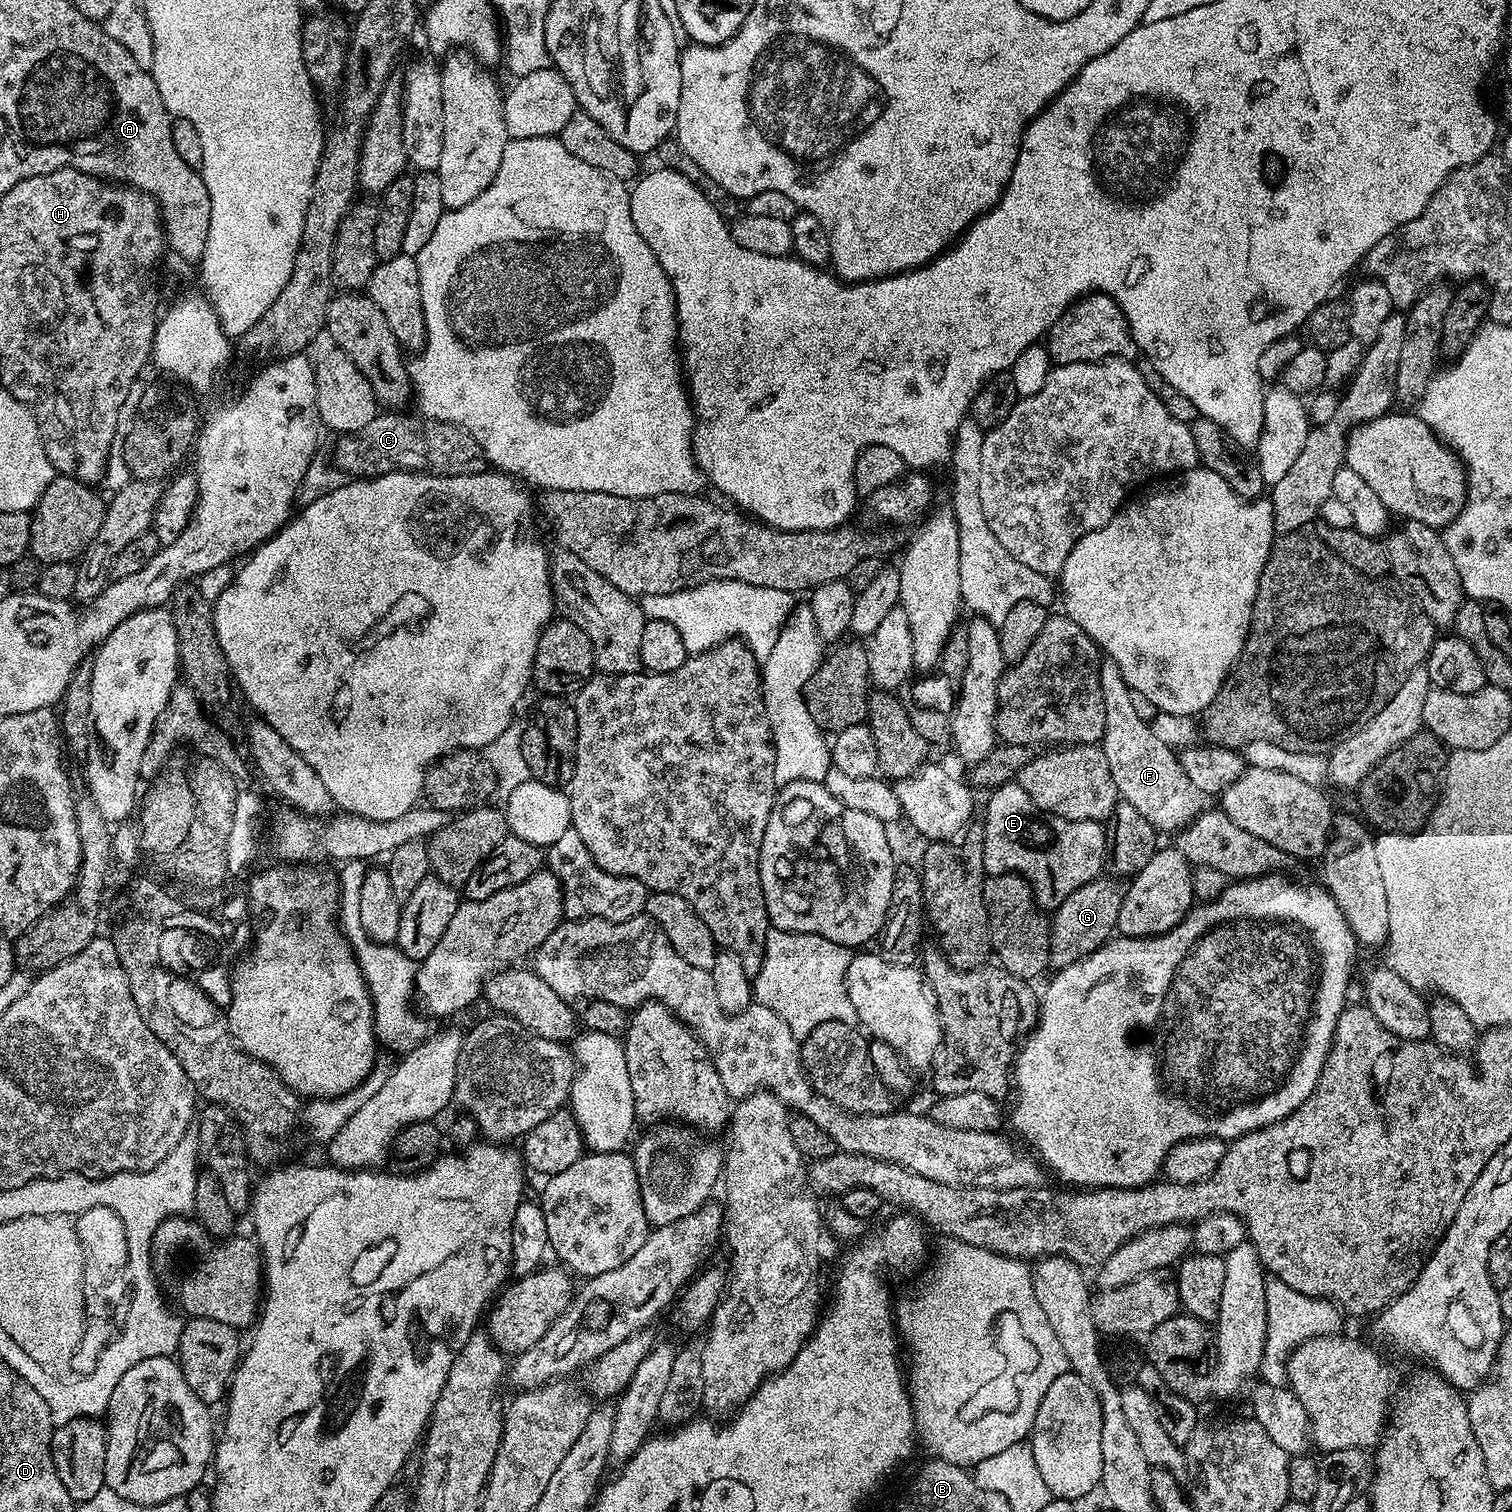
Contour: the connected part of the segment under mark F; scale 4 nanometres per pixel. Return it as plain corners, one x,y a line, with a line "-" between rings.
1101,659
1100,681
1102,702
1106,702
1106,730
1102,747
1106,762
1110,762
1110,774
1114,774
1116,789
1120,791
1120,800
1134,806
1146,822
1156,827
1157,833
1179,833
1209,807
1209,793
1198,790
1198,786
1190,782
1179,755
1154,735
1147,719
1140,717
1143,715
1141,709
1134,706
1133,691
1114,661

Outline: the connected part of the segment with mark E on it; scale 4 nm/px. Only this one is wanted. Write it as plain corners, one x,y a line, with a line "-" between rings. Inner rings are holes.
1018,782
1001,784
991,789
988,809
984,812
984,871
988,876
1001,876
1015,872
1032,885
1033,891
1045,905
1055,905
1066,899
1074,890
1086,886
1086,882
1097,879
1106,868
1106,857
1110,852
1110,836
1105,825
1098,820
1067,820
1050,816
1034,806
1030,794
1022,790

